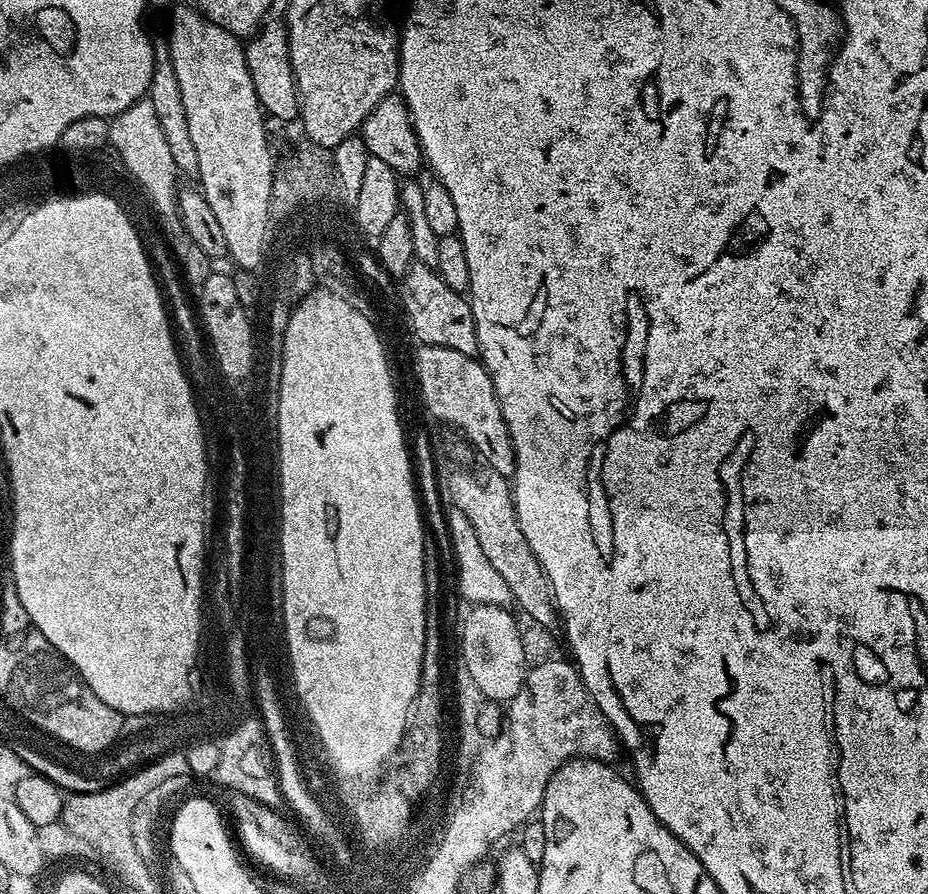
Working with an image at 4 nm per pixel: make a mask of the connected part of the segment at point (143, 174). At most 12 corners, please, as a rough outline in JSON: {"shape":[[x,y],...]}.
{"shape":[[147,98],[108,126],[108,144],[143,179],[169,226],[178,173]]}

